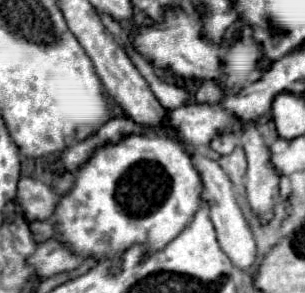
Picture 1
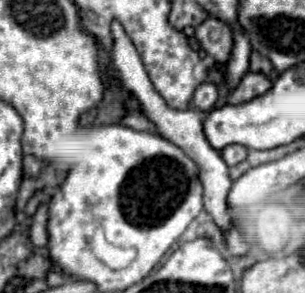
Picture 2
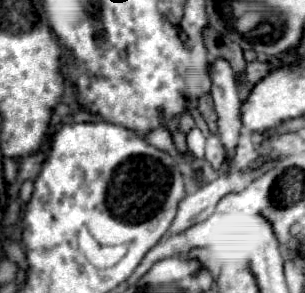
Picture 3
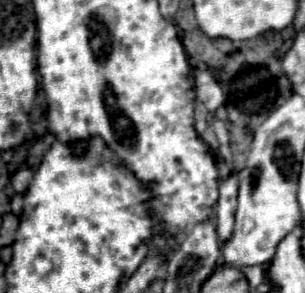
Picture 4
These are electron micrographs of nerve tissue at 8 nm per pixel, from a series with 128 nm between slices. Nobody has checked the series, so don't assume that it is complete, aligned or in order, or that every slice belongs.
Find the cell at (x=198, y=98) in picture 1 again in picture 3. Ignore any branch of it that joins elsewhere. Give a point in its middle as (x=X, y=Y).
(x=256, y=71)

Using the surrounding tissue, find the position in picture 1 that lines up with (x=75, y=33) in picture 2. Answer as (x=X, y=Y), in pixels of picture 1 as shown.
(x=56, y=32)

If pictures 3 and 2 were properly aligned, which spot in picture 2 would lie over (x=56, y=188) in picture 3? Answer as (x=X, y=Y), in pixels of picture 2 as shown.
(x=68, y=189)

